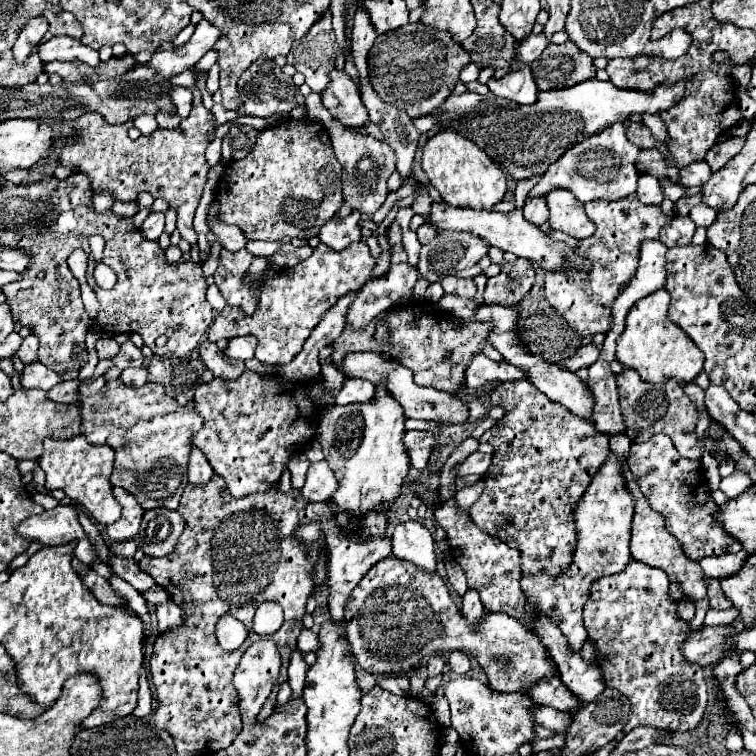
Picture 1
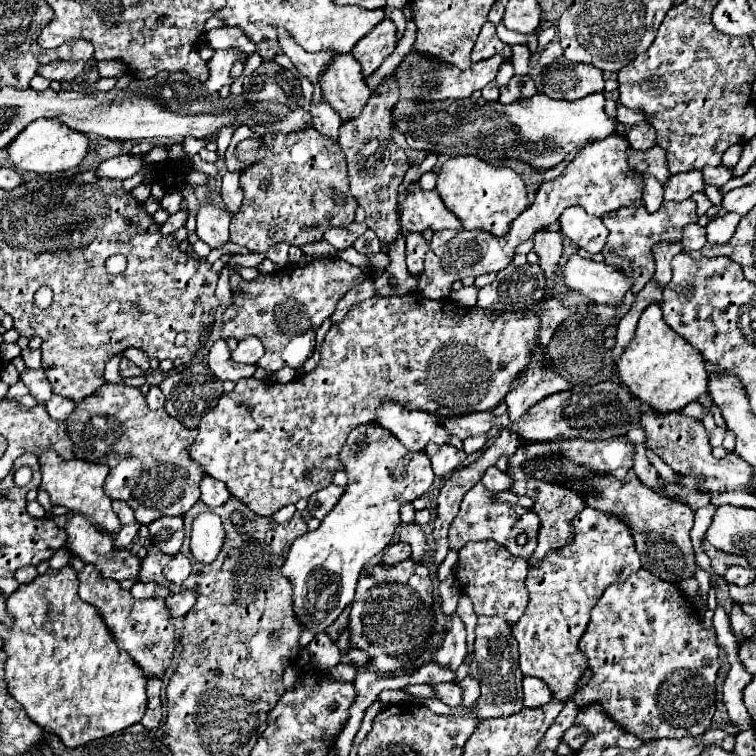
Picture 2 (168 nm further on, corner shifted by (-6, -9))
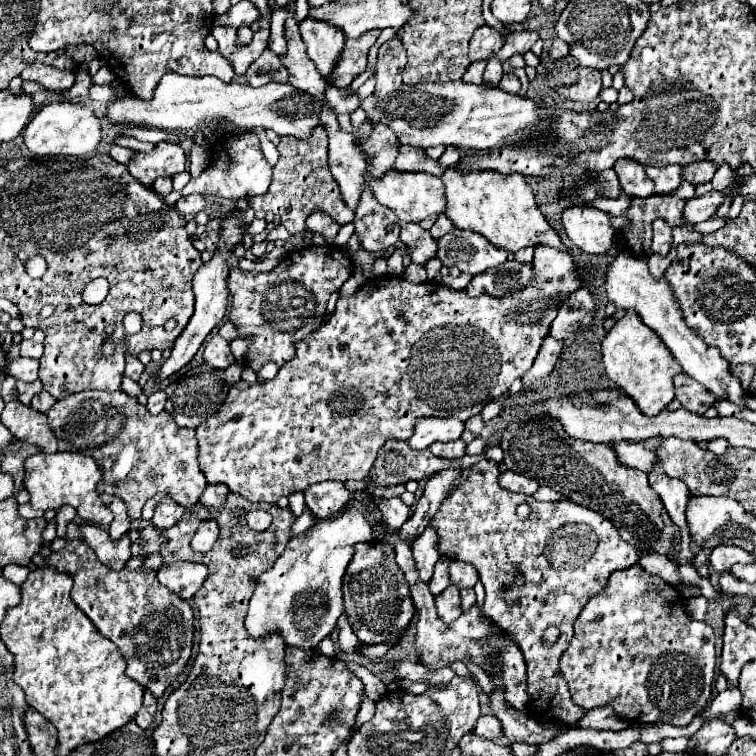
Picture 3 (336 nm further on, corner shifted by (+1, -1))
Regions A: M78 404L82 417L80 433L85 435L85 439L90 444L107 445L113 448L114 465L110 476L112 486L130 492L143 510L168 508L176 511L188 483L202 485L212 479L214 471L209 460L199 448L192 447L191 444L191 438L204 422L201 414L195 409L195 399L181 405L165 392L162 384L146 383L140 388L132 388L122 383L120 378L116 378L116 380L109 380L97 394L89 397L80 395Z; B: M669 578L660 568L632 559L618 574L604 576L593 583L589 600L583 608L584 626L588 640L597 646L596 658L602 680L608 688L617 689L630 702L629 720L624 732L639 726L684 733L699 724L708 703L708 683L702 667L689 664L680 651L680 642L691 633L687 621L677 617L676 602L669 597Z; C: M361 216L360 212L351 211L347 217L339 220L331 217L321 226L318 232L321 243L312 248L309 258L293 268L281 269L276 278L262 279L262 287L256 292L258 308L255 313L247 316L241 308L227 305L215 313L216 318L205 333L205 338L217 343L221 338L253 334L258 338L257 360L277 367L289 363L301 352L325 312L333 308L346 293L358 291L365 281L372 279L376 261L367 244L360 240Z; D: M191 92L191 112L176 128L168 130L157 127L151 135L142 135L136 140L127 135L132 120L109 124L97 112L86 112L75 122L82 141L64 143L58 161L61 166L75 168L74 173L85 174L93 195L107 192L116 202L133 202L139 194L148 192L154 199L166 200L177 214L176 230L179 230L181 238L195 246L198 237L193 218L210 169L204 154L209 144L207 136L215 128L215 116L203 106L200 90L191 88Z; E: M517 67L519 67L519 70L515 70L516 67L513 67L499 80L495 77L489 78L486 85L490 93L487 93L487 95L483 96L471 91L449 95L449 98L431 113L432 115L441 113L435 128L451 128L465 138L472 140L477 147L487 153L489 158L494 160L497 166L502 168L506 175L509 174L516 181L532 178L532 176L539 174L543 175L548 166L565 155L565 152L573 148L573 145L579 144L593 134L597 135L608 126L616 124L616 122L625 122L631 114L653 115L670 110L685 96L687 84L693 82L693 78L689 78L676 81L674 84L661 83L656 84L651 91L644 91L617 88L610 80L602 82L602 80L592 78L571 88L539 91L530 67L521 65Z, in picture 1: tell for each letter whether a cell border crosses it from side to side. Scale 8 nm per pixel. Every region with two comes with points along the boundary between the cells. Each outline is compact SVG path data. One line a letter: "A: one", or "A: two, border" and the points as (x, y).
A: two, border (192, 447), (187, 461), (188, 482)
B: one
C: two, border (359, 240), (355, 239), (340, 250), (332, 249), (325, 243), (321, 243)
D: one
E: two, border (538, 90), (537, 99), (530, 104), (517, 103), (490, 93)

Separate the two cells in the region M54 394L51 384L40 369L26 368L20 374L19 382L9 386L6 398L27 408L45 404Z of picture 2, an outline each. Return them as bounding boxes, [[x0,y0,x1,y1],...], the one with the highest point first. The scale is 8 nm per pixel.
[[20,368,54,404],[6,380,38,408]]

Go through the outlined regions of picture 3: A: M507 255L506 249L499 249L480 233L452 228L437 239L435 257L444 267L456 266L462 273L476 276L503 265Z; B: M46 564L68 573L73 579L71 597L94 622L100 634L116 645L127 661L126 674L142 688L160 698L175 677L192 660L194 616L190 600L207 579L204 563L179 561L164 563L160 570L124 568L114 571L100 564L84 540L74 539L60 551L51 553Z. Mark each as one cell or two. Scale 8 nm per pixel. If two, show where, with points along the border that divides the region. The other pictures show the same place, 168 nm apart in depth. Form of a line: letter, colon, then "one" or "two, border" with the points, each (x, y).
A: one
B: two, border (157, 572), (156, 578), (162, 584), (186, 600)

